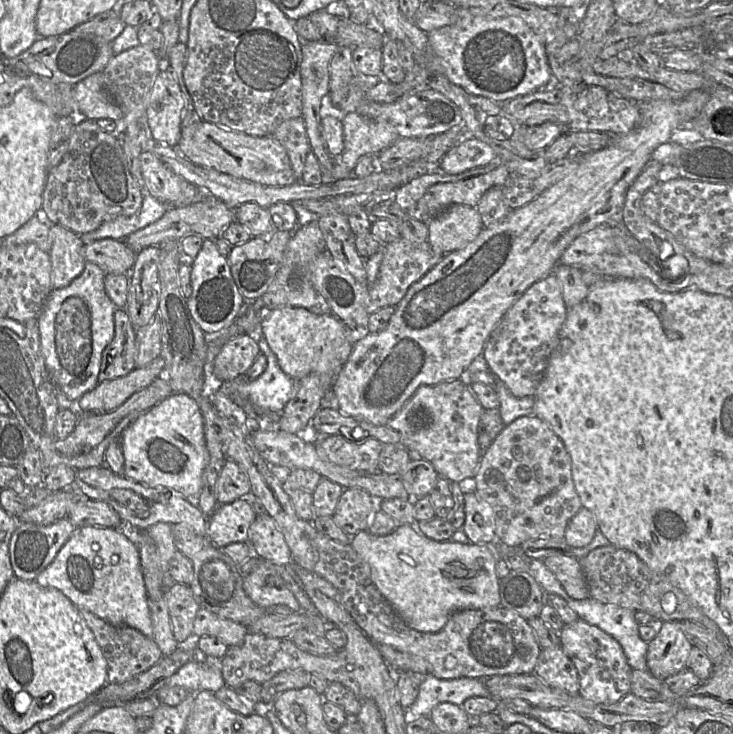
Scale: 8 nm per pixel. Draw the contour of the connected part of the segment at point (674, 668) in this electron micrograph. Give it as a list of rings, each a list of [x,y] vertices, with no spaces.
[[[681,621],[662,622],[656,637],[648,643],[648,671],[660,680],[679,673],[687,668],[692,646],[682,630]]]

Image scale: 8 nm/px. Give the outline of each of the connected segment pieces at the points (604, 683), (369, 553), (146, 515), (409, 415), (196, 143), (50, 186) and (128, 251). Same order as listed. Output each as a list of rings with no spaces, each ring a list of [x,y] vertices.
[[[578,618],[573,623],[564,624],[559,637],[564,652],[577,669],[578,693],[583,698],[597,704],[614,704],[631,692],[633,669],[629,666],[621,645],[612,636]]]
[[[413,524],[397,525],[394,531],[384,536],[373,535],[367,530],[360,531],[351,537],[351,546],[368,564],[371,579],[381,594],[403,621],[417,631],[439,632],[455,611],[500,606],[499,578],[496,574],[497,559],[493,544],[462,544],[451,539],[439,542],[421,534]]]
[[[104,464],[76,470],[76,477],[69,485],[72,491],[81,491],[91,500],[105,501],[130,527],[147,529],[158,522],[186,524],[196,534],[207,537],[207,516],[177,491],[163,486],[149,487],[124,475],[118,475]]]
[[[455,379],[455,380],[449,380],[444,381],[436,385],[423,385],[420,386],[416,392],[406,401],[406,403],[402,406],[402,408],[387,422],[387,426],[391,429],[397,431],[401,436],[401,444],[413,455],[420,457],[429,463],[431,463],[434,467],[434,469],[437,471],[439,476],[446,478],[450,483],[451,482],[465,482],[465,486],[467,487],[469,482],[471,480],[474,480],[474,477],[476,475],[477,468],[480,463],[481,456],[483,454],[483,451],[481,450],[479,444],[478,444],[478,428],[480,419],[482,416],[482,413],[484,411],[484,408],[480,404],[480,402],[477,400],[476,396],[470,389],[470,383],[465,379]]]
[[[201,120],[181,129],[176,149],[192,163],[266,186],[287,186],[297,181],[285,148],[272,136],[251,136]]]
[[[78,118],[67,151],[61,162],[48,173],[41,209],[45,211],[48,223],[59,224],[81,235],[106,221],[135,214],[141,207],[143,195],[143,186],[136,183],[128,169],[120,138],[115,133],[102,130],[96,120]]]
[[[110,238],[95,240],[84,245],[83,250],[86,261],[114,274],[129,274],[137,254],[124,241]]]

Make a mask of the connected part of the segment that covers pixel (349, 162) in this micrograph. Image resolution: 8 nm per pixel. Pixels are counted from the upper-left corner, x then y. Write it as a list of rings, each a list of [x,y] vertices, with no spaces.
[[[357,113],[346,114],[342,123],[344,149],[337,156],[350,174],[362,156],[377,155],[400,138],[392,125]]]

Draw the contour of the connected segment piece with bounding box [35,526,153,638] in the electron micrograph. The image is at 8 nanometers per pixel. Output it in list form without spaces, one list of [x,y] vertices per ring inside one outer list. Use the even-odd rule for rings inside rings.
[[[76,527],[53,562],[35,581],[42,587],[58,589],[78,609],[86,609],[113,626],[129,626],[153,638],[139,551],[121,529]]]

